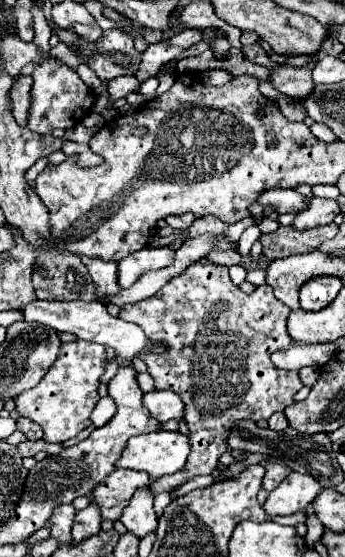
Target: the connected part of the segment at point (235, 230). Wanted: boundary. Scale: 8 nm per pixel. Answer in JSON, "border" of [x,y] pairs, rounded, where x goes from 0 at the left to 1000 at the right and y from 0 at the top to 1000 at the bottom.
{"border":[[[716,391],[716,395],[699,395],[699,399],[681,399],[681,402],[670,402],[670,406],[652,413],[652,424],[658,424],[658,431],[664,431],[675,442],[687,442],[699,417],[704,417],[716,406],[728,406],[728,402],[733,402],[733,391]]]}

